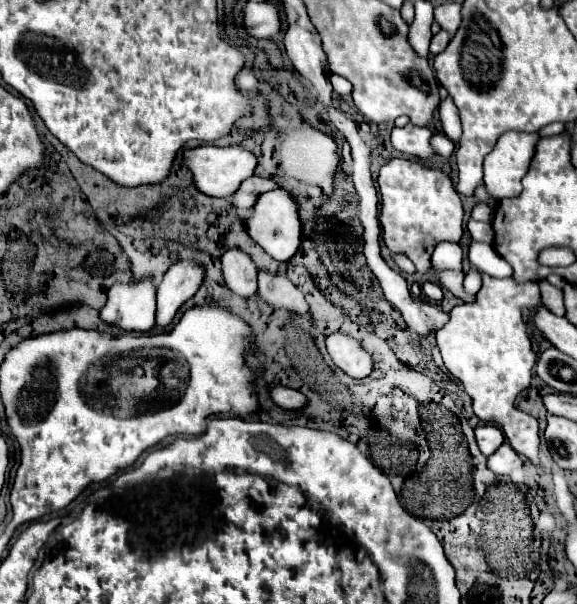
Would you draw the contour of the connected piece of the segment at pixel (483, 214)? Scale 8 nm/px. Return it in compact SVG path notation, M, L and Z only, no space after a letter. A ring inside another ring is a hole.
M478 203L472 210L471 218L482 221L491 222L493 219L494 210L487 206L485 203Z

